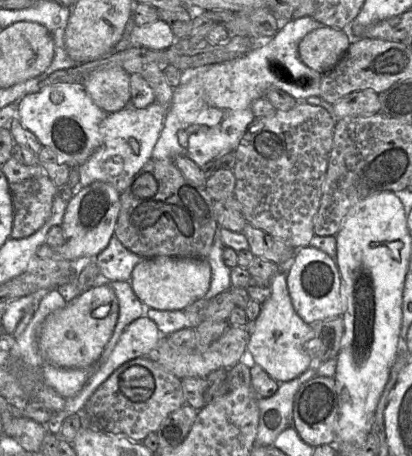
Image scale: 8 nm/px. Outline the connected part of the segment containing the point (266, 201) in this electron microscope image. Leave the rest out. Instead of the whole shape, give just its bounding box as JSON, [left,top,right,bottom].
[233,101,335,250]

